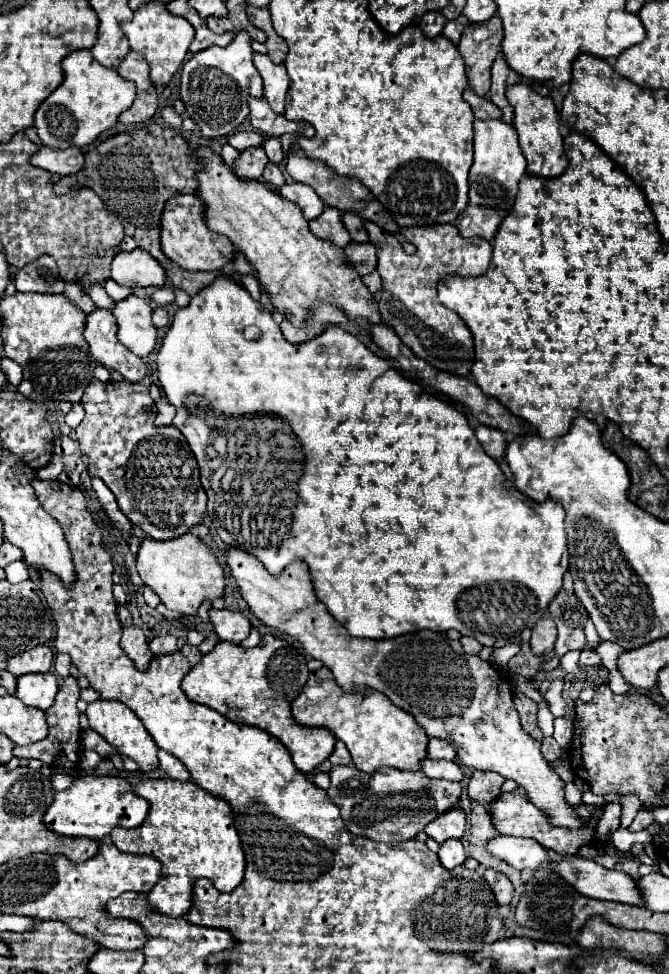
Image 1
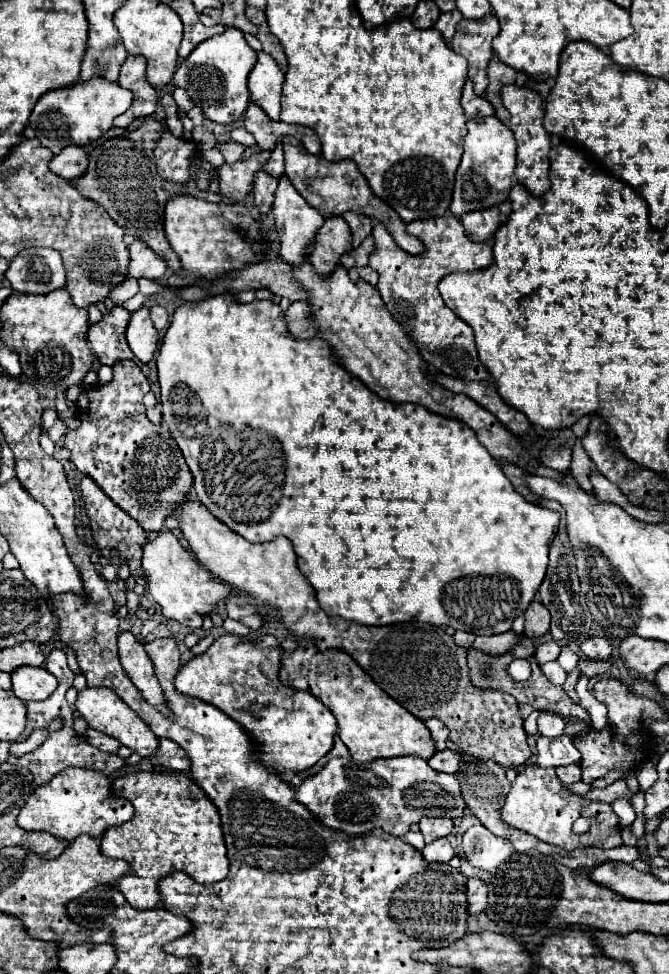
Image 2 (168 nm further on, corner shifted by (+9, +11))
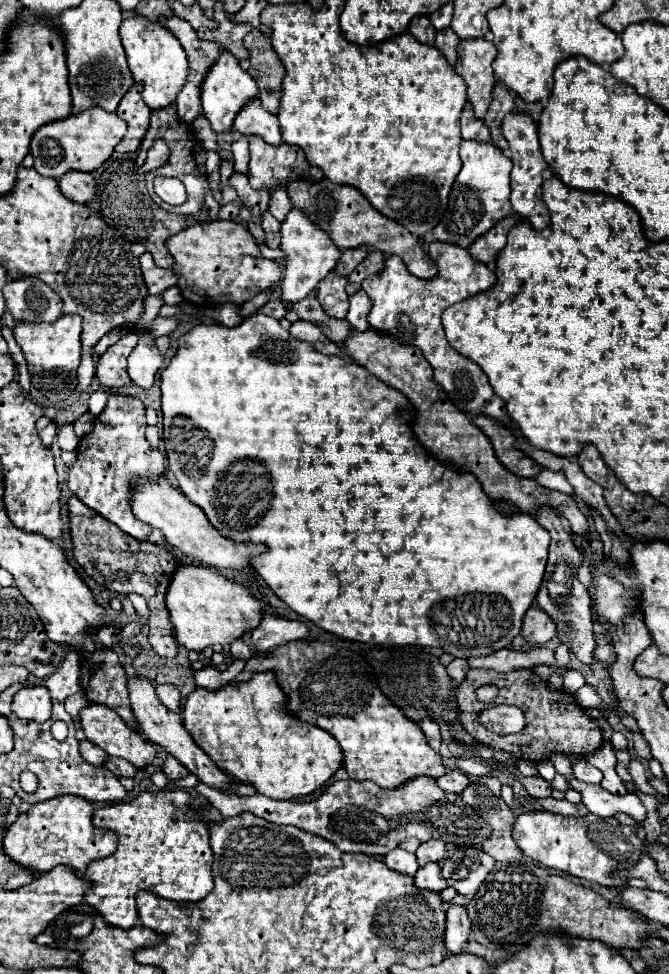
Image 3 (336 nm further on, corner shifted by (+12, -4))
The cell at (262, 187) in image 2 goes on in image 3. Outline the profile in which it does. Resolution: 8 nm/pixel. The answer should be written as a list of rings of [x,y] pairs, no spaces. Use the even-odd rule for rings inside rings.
[[[267,210],[263,216],[261,216],[261,228],[265,232],[265,242],[269,248],[279,248],[279,220]]]

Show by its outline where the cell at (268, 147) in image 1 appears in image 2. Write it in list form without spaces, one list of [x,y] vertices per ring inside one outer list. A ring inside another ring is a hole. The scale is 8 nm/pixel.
[[[282,143],[276,145],[276,149],[272,151],[270,161],[264,165],[266,173],[274,173],[274,179],[280,179],[284,175],[284,157],[282,157]]]

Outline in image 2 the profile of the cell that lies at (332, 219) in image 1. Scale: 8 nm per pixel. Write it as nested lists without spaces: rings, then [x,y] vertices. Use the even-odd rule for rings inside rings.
[[[342,217],[326,219],[318,231],[316,243],[312,247],[312,267],[318,275],[330,275],[340,265],[340,257],[352,249],[350,229]]]

